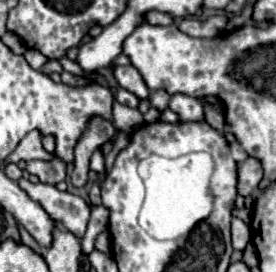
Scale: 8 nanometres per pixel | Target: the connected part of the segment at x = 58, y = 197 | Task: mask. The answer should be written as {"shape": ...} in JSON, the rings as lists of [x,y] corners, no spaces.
{"shape":[[[26,178],[18,180],[18,186],[28,192],[28,196],[42,204],[42,208],[58,220],[66,230],[70,230],[78,240],[82,240],[86,232],[86,224],[90,218],[90,206],[70,192],[60,192],[56,186],[48,184],[32,184]]]}

